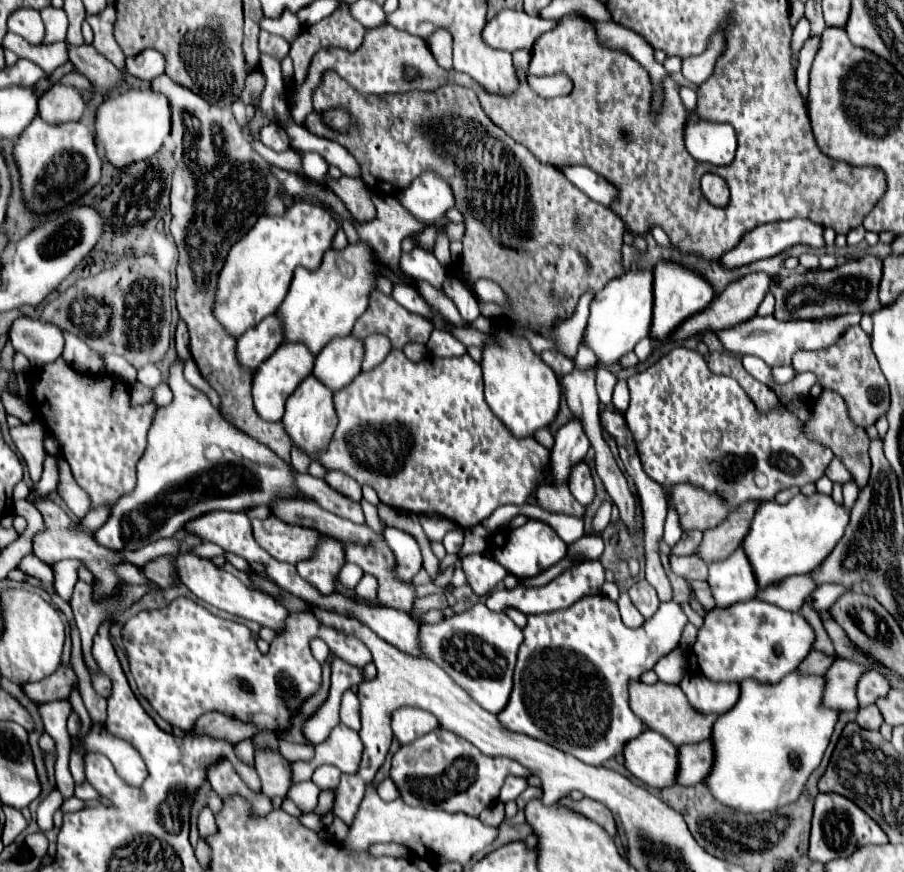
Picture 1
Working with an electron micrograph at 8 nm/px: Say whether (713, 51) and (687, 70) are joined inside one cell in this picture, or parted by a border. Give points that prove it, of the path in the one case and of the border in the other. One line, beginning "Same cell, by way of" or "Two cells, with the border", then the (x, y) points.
Same cell, by way of (700, 63)

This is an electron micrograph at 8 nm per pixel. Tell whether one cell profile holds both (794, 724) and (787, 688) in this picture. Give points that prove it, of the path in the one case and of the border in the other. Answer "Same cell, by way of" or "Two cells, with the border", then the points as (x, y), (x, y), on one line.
Same cell, by way of (788, 706)

